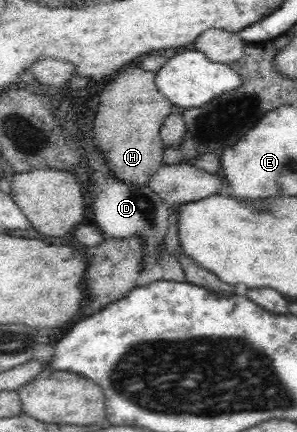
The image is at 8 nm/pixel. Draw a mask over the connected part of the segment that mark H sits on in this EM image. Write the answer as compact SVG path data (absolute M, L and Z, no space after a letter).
M136 66L114 77L118 78L107 82L99 98L92 130L94 143L106 155L107 165L116 179L141 186L148 184L163 165L163 142L159 128L170 113L172 104L157 90L156 75L152 71Z

